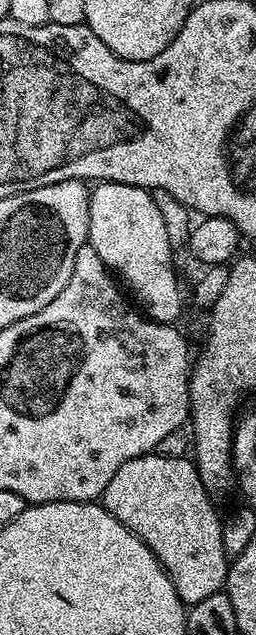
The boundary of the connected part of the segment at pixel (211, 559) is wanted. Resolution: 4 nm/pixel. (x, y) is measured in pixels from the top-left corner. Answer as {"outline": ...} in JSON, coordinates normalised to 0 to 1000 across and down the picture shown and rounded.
{"outline":[[[613,712],[574,713],[484,729],[398,775],[391,794],[594,866],[672,912],[688,937],[738,956],[883,920],[891,858],[867,849],[871,816],[852,814],[840,791],[797,773],[754,724],[617,718]]]}

